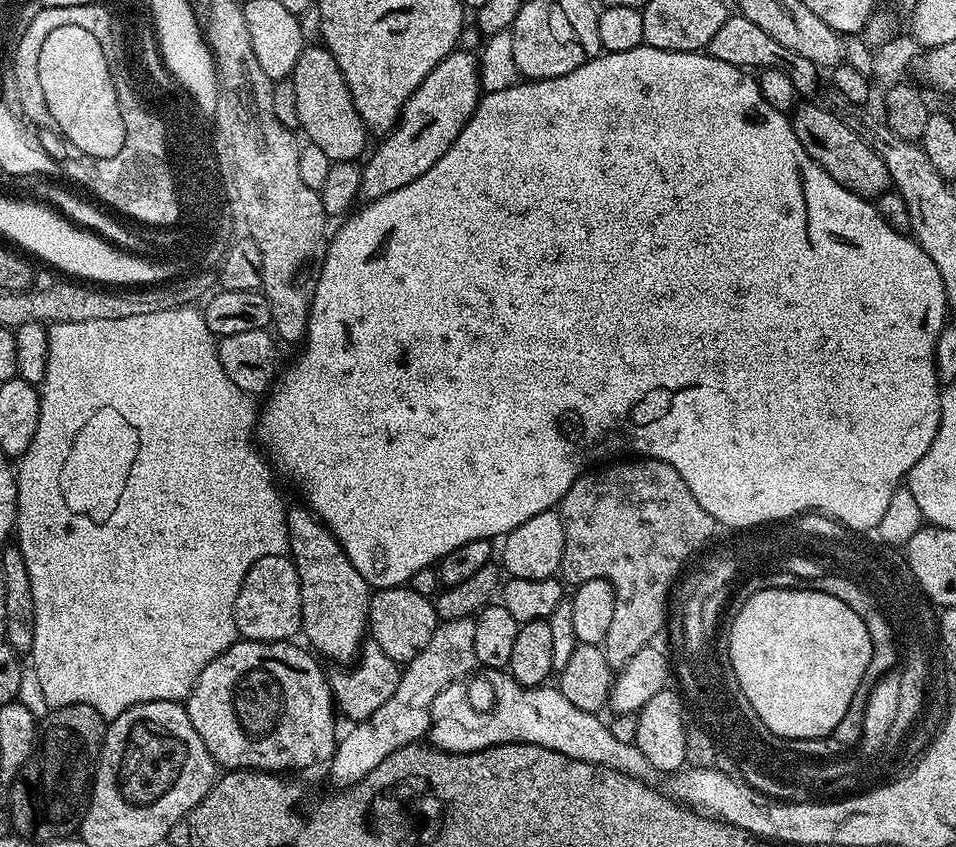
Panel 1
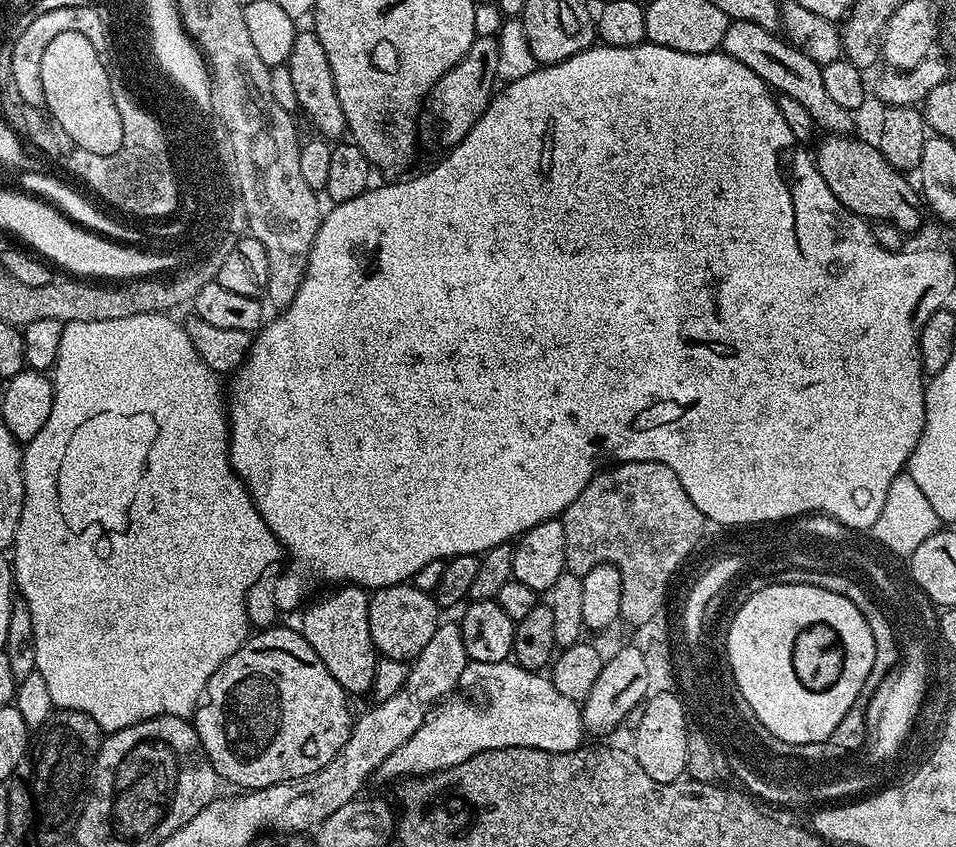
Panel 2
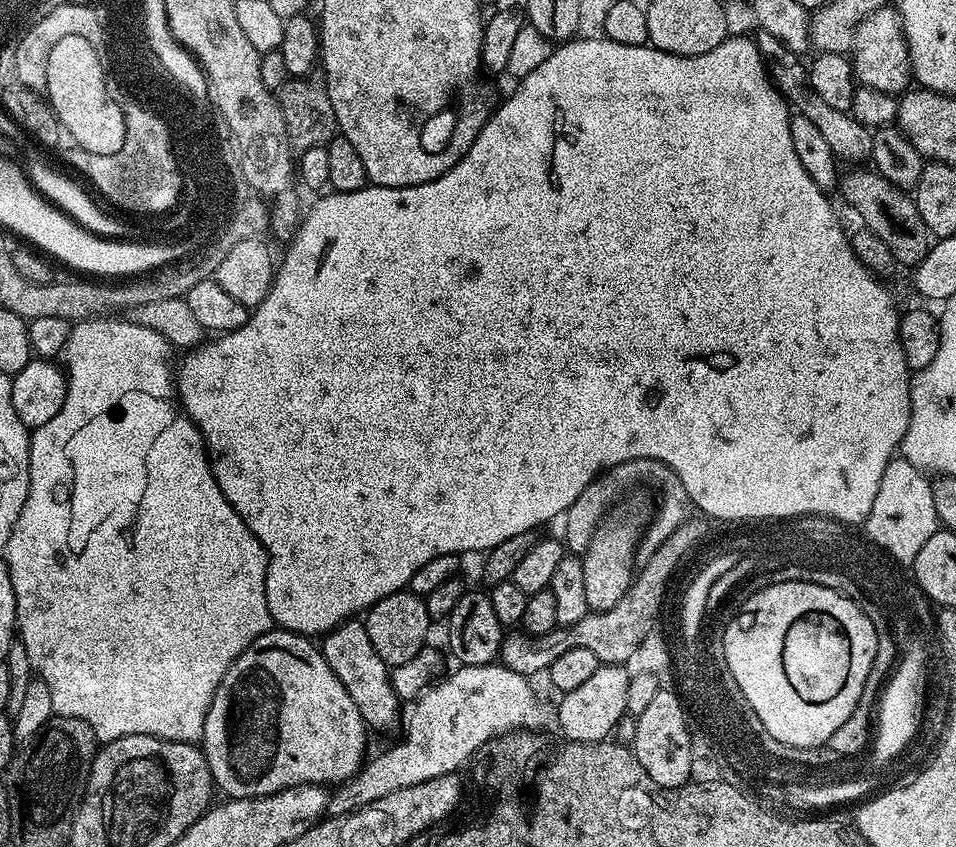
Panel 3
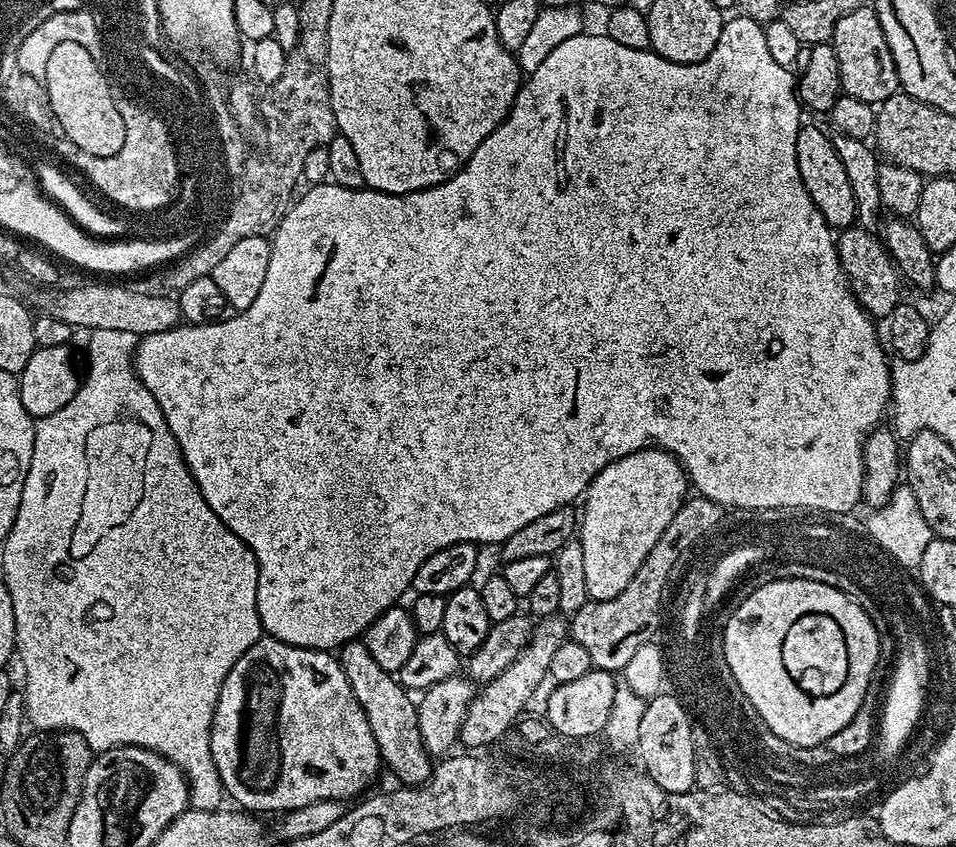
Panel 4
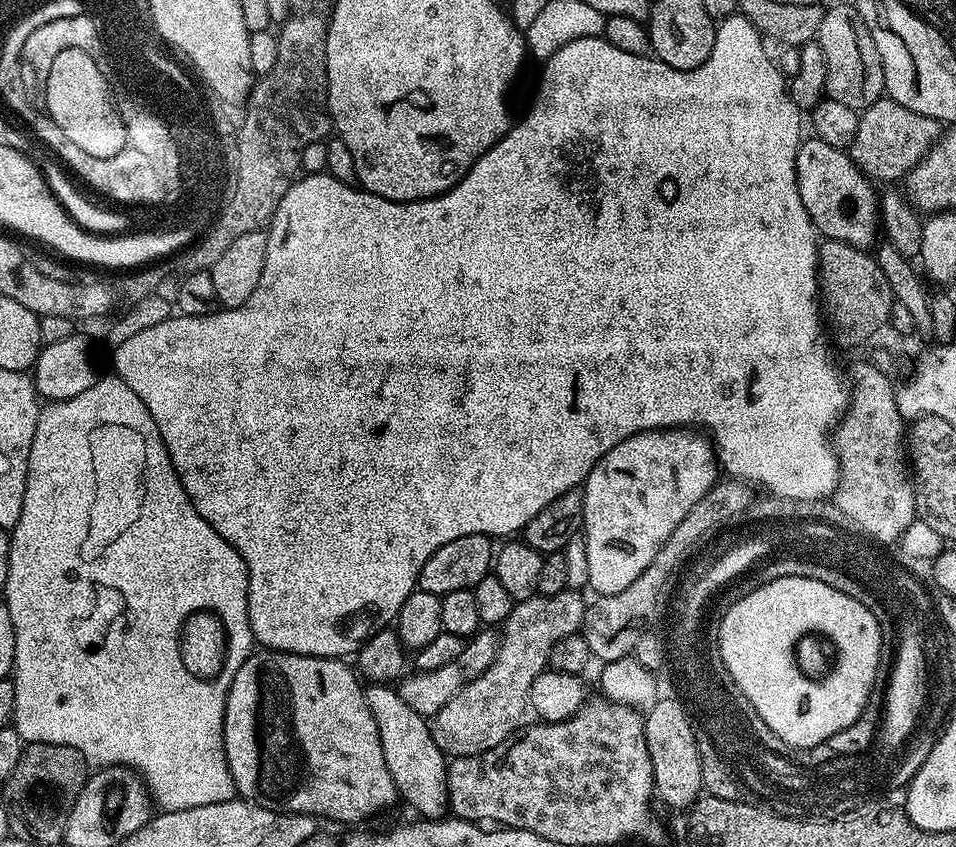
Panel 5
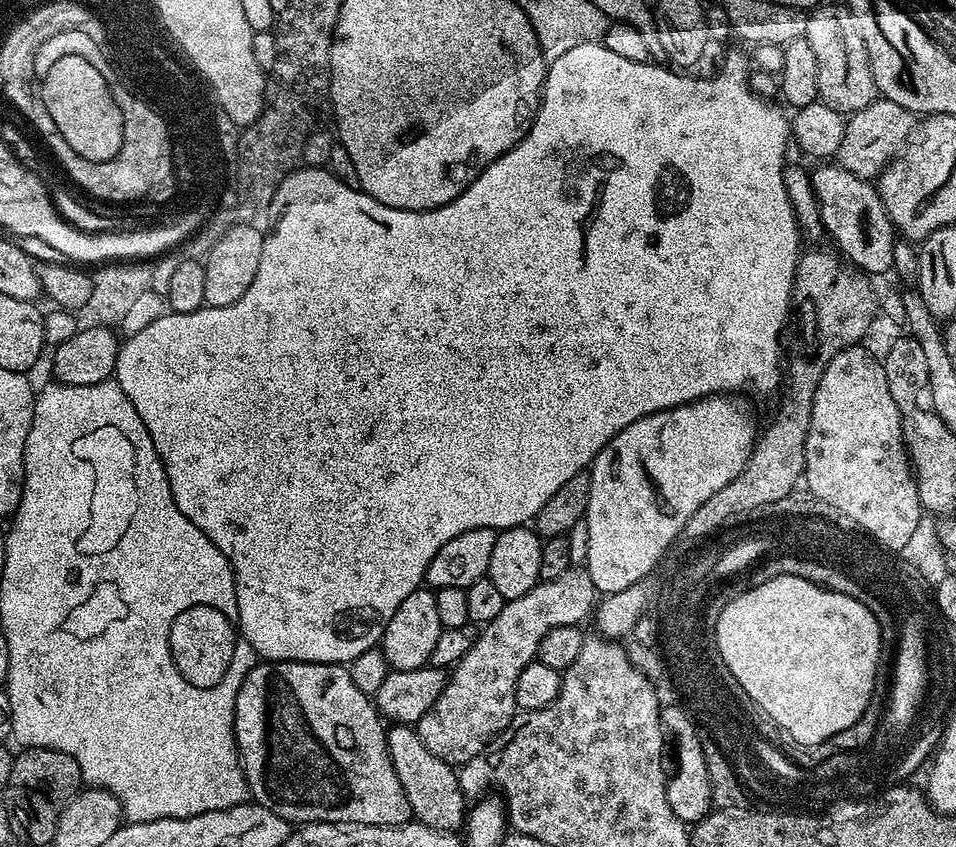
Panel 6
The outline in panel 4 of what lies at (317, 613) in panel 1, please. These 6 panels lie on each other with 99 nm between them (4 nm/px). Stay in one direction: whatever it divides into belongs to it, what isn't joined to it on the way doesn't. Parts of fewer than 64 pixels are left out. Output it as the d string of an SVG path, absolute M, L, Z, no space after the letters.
M351 640L339 649L338 659L350 682L350 690L354 690L354 698L358 698L358 706L362 706L366 714L366 722L370 722L370 734L374 734L374 742L378 742L380 758L387 771L389 768L400 779L397 781L401 785L425 784L432 777L434 760L424 749L416 713L418 704L409 689L404 688L393 673L382 670L360 640Z

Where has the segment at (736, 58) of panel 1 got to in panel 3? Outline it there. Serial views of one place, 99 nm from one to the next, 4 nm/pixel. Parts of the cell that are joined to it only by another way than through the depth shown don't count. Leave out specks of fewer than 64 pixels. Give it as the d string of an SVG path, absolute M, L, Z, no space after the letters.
M761 30L755 33L754 39L758 50L764 56L772 83L780 89L789 105L799 115L810 118L810 122L814 122L814 126L818 126L818 130L826 138L830 150L836 155L837 161L849 160L847 163L852 166L867 161L872 155L873 129L868 128L862 122L858 122L851 112L834 110L834 106L829 106L821 96L814 94L808 81L805 61L789 50L782 41Z

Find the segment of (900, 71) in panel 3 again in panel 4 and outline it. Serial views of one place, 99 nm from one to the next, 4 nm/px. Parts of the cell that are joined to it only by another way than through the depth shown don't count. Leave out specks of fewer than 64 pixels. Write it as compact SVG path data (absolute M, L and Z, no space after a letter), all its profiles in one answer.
M870 6L850 10L846 18L838 18L838 26L834 26L830 43L834 54L838 54L840 90L843 95L879 106L898 91L900 79L896 73L894 58L890 54L890 46L886 46L886 38L880 29L876 11Z

